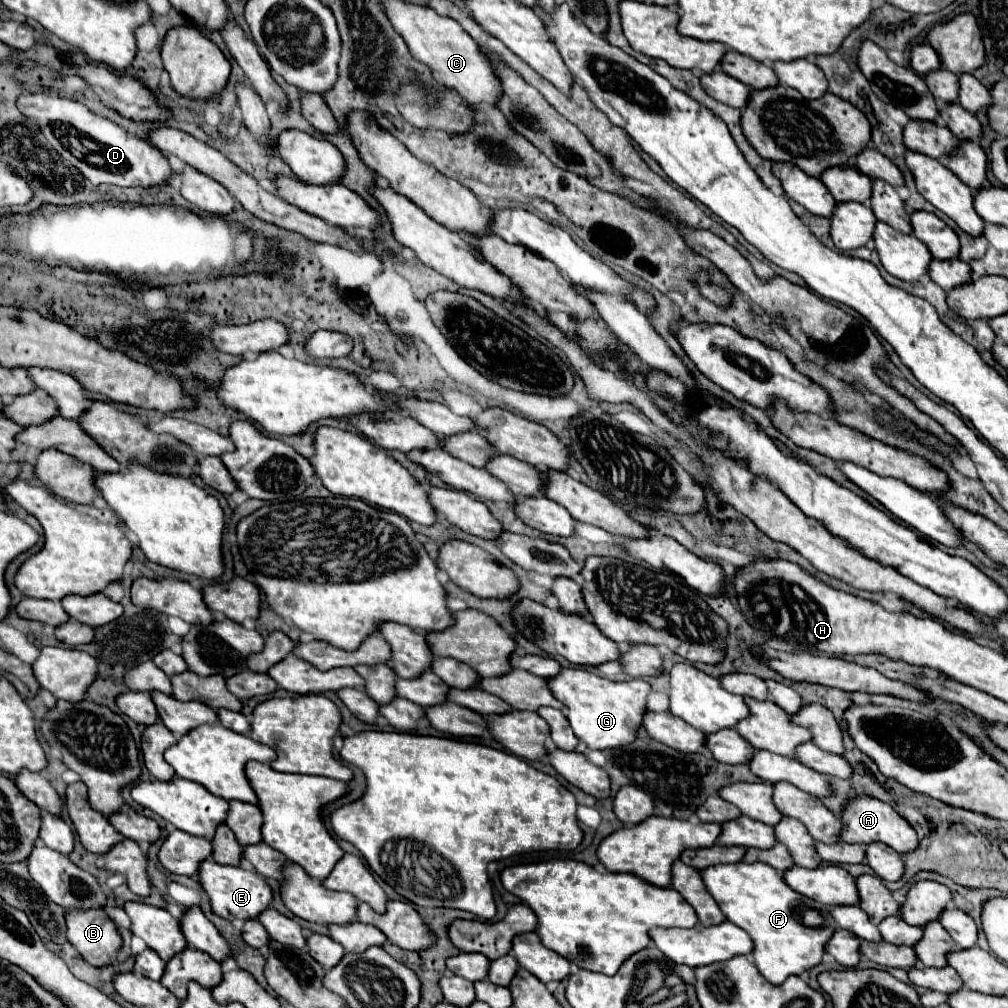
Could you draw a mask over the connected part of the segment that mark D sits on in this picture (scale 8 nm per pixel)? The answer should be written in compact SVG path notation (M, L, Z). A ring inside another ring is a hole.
M21 95L19 109L35 119L55 147L55 151L75 165L93 185L117 185L117 187L155 187L171 177L171 165L159 149L153 149L143 139L129 135L117 123L95 115L83 103L51 97L51 95Z

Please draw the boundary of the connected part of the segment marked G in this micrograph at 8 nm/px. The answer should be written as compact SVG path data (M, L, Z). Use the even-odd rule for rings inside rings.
M563 669L555 679L549 679L549 687L551 693L567 705L567 719L573 733L589 749L603 751L627 747L637 739L637 731L643 725L643 715L647 713L647 695L651 693L649 683L643 679L615 683L585 669Z

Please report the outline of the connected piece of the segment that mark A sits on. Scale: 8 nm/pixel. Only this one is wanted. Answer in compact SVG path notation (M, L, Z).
M861 795L855 799L855 803L847 803L845 811L843 811L843 833L841 833L841 841L845 843L861 843L861 845L869 845L869 843L885 843L891 849L895 849L897 853L905 855L917 849L919 841L917 841L917 833L913 831L913 827L887 803L879 801L879 799L871 799L867 795Z

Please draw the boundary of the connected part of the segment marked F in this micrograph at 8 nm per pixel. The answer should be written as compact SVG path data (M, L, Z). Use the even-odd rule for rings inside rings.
M729 863L729 865L719 865L719 867L711 867L707 871L701 871L703 881L709 889L709 893L715 897L717 905L721 907L723 915L727 917L727 921L735 923L737 927L741 927L743 931L747 931L755 943L755 951L751 953L755 967L759 969L759 973L773 985L781 985L789 975L801 975L803 971L809 971L811 967L821 963L821 957L825 953L825 945L829 943L829 939L833 937L833 933L839 929L839 925L835 923L835 919L831 917L829 909L813 899L807 899L803 895L799 895L797 891L793 891L785 879L781 871L775 871L773 867L767 867L765 863ZM809 911L817 911L823 917L823 925L821 927L809 927L803 917Z

